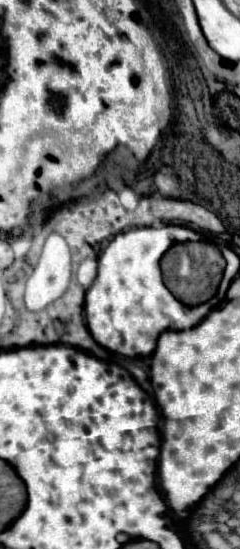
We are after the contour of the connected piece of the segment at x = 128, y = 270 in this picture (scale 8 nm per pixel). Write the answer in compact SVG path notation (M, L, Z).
M165 224L159 228L133 228L117 234L101 252L99 274L85 296L87 328L95 342L121 356L146 358L153 354L161 332L189 330L197 326L211 312L213 302L193 308L183 306L163 284L159 260L169 246L202 238L199 232L177 224Z

